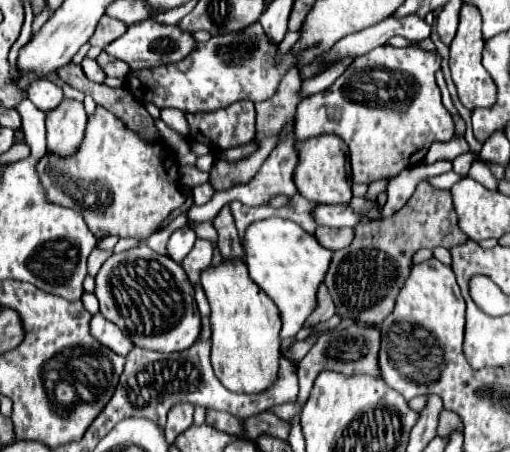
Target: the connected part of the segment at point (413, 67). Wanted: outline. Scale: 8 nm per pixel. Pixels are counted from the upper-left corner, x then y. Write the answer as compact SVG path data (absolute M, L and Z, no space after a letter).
M381 45L361 55L353 65L325 91L305 97L297 107L295 137L305 141L321 133L339 135L349 147L349 164L353 183L373 183L377 179L391 181L403 169L419 165L435 141L453 139L453 119L441 103L441 91L435 81L435 73L441 69L439 53L425 51L421 47L397 49Z

